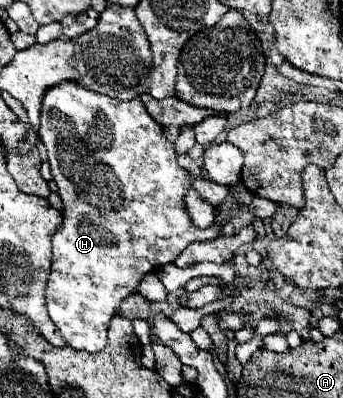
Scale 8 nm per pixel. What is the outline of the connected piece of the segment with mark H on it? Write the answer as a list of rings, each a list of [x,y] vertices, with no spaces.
[[[61,82],[53,88],[47,90],[45,98],[43,98],[43,108],[41,108],[41,128],[39,128],[39,138],[43,140],[47,152],[49,152],[49,166],[51,166],[51,174],[53,180],[59,188],[59,196],[63,202],[63,222],[57,228],[57,232],[53,234],[53,258],[51,258],[51,272],[49,272],[49,280],[47,280],[47,290],[45,290],[45,308],[49,312],[49,318],[53,320],[53,324],[57,326],[57,330],[61,332],[63,340],[67,346],[75,348],[75,350],[85,350],[85,352],[101,352],[107,344],[107,326],[109,320],[115,316],[121,300],[125,300],[127,296],[131,296],[133,292],[139,290],[139,282],[153,272],[153,268],[165,266],[169,262],[173,262],[191,242],[195,240],[213,240],[219,236],[221,232],[221,224],[213,224],[209,228],[197,228],[187,210],[185,210],[185,194],[191,188],[191,176],[177,164],[177,156],[173,150],[173,144],[163,136],[163,128],[157,126],[157,122],[147,114],[143,102],[139,98],[129,100],[129,102],[121,102],[121,100],[113,100],[109,96],[91,92],[75,82]]]

